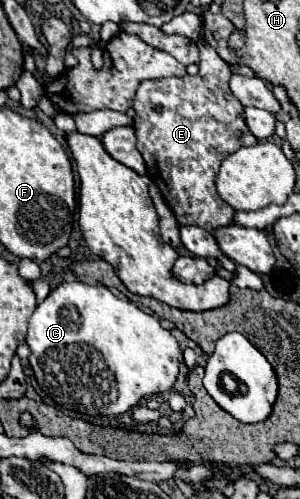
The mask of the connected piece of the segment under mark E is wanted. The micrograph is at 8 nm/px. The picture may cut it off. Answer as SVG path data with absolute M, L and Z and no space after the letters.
M197 42L201 48L199 74L197 76L181 76L181 78L161 78L161 80L143 80L135 92L135 118L133 128L137 132L137 150L143 154L147 164L149 178L159 186L165 202L171 206L179 224L199 226L203 230L215 230L219 226L227 226L233 222L235 210L219 196L215 178L219 172L219 164L225 156L233 154L243 146L255 146L259 140L249 132L243 118L243 104L233 96L229 88L231 70L225 60L205 42Z

